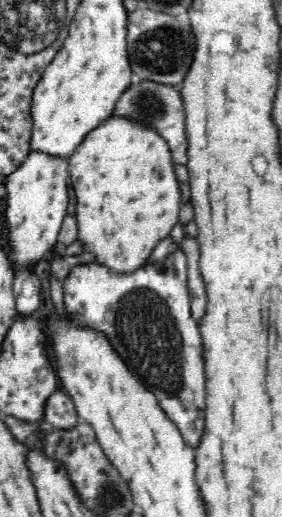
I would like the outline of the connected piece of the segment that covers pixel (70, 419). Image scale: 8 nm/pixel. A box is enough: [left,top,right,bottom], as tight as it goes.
[43,390,79,430]

